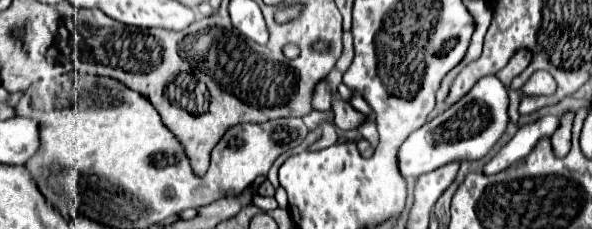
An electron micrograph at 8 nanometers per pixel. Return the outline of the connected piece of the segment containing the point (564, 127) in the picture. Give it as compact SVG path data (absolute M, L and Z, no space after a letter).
M567 112L563 118L561 118L561 126L559 130L553 134L551 138L551 146L553 146L553 154L563 158L569 154L569 148L571 148L571 122L573 122L573 114Z

